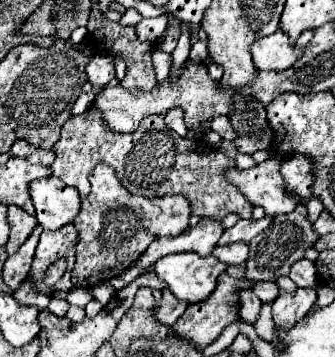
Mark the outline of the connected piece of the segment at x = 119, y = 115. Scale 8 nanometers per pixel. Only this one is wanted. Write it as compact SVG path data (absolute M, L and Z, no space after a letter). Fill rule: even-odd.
M184 63L178 75L178 81L172 85L170 77L166 77L162 83L158 83L152 91L144 89L124 89L122 85L116 85L112 89L102 89L96 99L94 107L98 107L104 115L104 121L112 131L116 133L132 133L136 131L138 123L152 113L166 115L170 109L180 107L184 111L184 123L188 129L196 133L206 133L210 129L210 121L218 115L230 115L234 111L236 95L228 89L220 89L214 79L208 75L208 67L204 63Z

